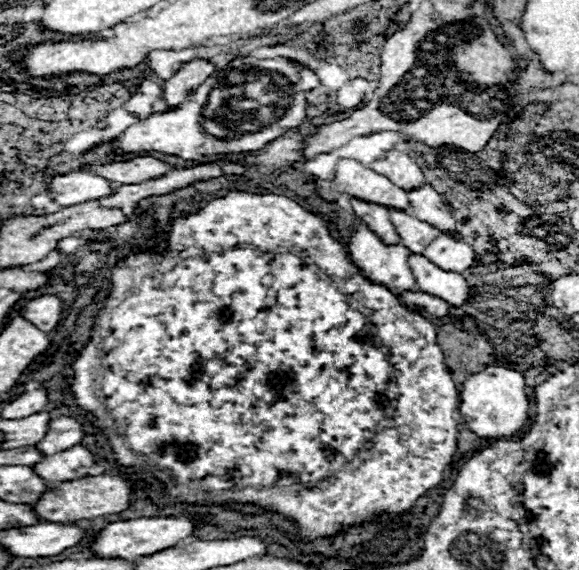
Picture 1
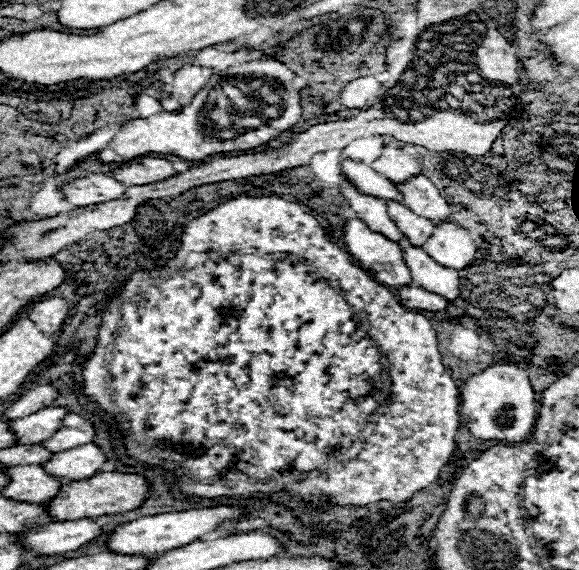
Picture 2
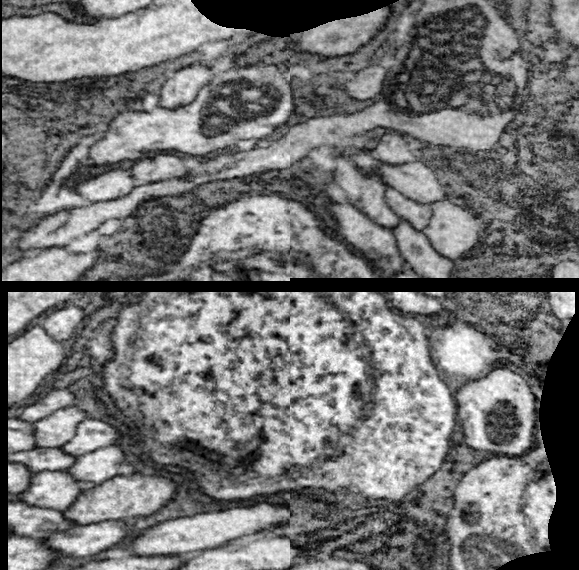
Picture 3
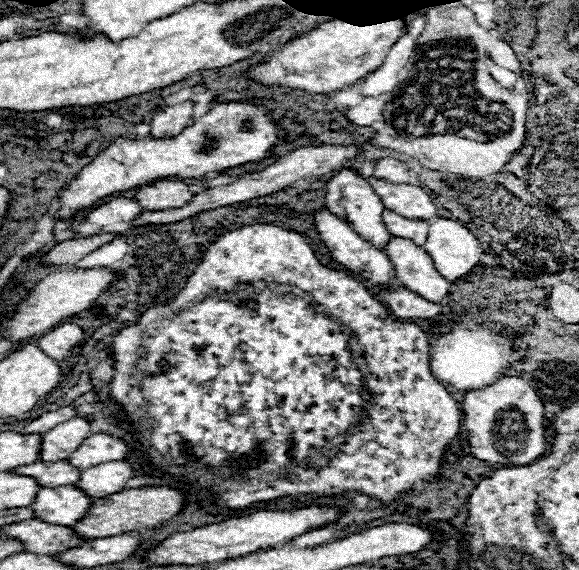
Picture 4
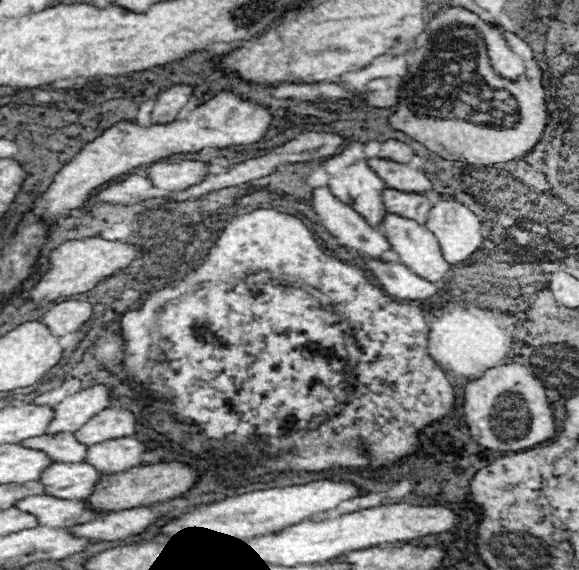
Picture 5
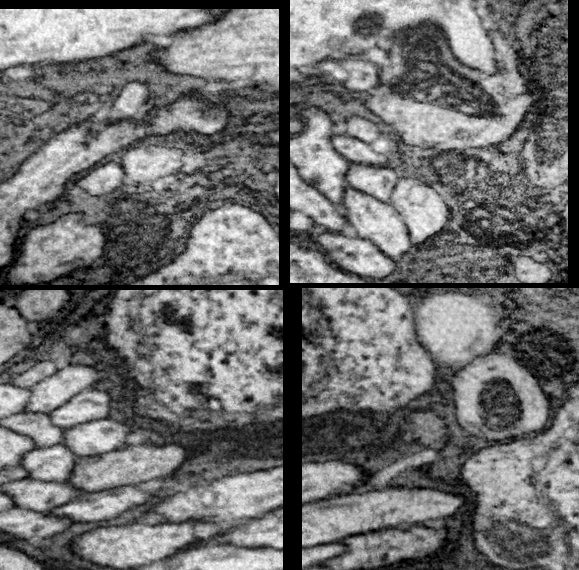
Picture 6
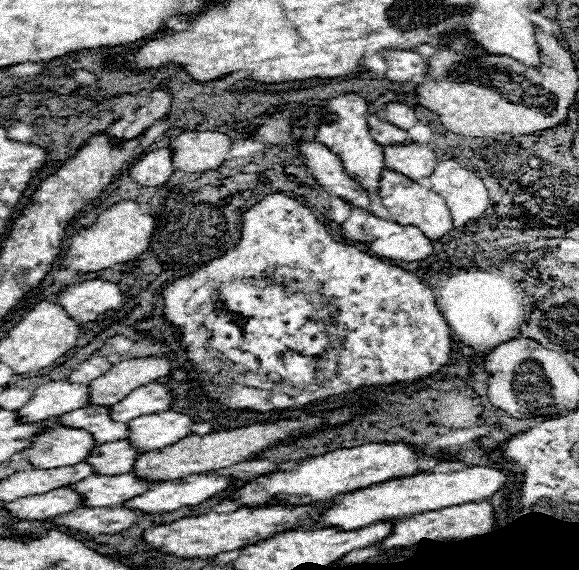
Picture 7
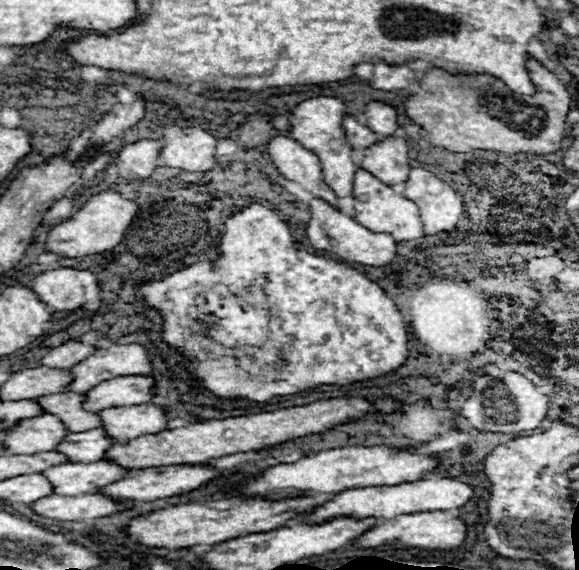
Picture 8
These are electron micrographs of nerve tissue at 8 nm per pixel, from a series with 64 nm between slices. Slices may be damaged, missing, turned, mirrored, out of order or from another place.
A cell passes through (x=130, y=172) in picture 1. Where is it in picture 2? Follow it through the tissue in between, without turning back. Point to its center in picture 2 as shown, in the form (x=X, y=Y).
(x=151, y=170)

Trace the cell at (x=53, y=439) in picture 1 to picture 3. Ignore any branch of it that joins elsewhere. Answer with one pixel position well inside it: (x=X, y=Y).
(x=94, y=434)

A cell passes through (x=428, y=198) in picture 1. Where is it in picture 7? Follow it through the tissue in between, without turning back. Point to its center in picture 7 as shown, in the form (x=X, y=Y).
(x=385, y=134)

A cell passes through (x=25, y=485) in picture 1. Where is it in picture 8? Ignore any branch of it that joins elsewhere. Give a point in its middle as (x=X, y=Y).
(x=82, y=448)

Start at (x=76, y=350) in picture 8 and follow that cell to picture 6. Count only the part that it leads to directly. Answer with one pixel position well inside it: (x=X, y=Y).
(x=44, y=369)

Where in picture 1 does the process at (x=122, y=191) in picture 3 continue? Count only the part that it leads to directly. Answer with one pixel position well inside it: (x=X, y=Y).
(x=78, y=188)

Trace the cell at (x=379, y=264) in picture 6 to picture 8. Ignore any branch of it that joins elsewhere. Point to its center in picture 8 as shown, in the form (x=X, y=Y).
(x=330, y=230)

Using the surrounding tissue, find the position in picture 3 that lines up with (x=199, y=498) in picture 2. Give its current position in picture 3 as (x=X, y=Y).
(x=207, y=504)

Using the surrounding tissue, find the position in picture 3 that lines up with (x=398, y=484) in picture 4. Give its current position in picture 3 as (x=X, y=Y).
(x=391, y=474)

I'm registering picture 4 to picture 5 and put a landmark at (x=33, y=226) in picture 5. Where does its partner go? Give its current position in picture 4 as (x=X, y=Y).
(x=31, y=250)

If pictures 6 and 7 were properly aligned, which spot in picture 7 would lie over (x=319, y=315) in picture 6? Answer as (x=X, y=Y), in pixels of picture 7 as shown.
(x=342, y=302)

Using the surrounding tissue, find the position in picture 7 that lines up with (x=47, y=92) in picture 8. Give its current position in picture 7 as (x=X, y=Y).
(x=66, y=104)

